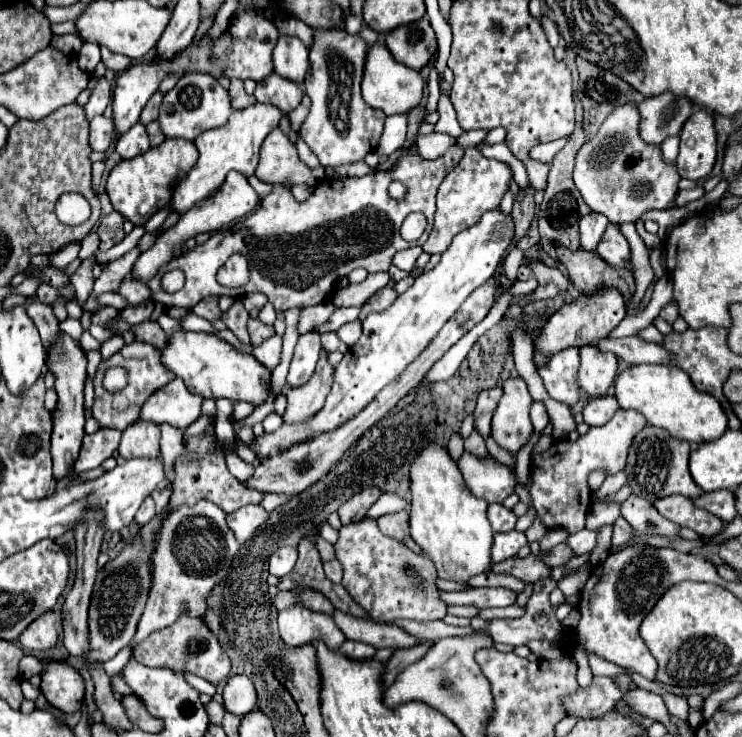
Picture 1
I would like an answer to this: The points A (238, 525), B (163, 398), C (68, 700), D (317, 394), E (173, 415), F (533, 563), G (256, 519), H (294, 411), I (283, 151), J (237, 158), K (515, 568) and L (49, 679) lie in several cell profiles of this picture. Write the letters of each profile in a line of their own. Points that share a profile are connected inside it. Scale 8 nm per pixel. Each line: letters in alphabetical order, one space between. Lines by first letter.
A G
B E
C L
D H
F K
I
J

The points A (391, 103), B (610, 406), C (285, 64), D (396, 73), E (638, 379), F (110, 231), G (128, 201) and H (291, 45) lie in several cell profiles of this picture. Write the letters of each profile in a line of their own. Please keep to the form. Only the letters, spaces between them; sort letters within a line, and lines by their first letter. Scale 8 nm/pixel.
A D
B
C H
E
F
G

